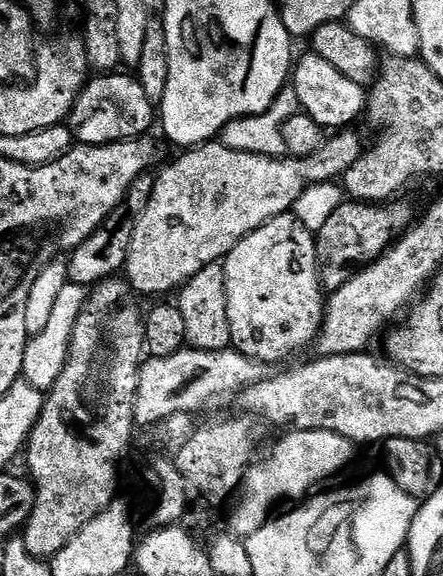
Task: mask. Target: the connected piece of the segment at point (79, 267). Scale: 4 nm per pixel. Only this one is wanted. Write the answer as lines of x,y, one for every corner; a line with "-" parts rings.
152,173
140,174
131,184
124,200
107,216
97,231
87,240
83,240
83,244
76,246
68,255
71,282
77,286
92,288
98,282
104,282
105,279
120,275
124,271
127,252
131,248
131,235
135,232
135,224
139,220
139,216
143,216
143,208
147,208
147,204
151,200
153,179

